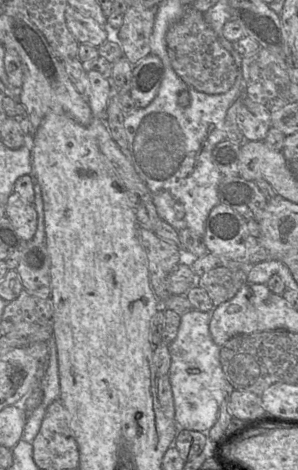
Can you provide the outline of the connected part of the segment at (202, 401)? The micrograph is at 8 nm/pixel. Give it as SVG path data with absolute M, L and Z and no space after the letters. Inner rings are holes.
M191 310L181 315L177 336L169 345L171 365L168 373L172 388L175 422L179 429L207 433L215 424L228 384L220 363L220 347L213 341L209 324L211 312Z

